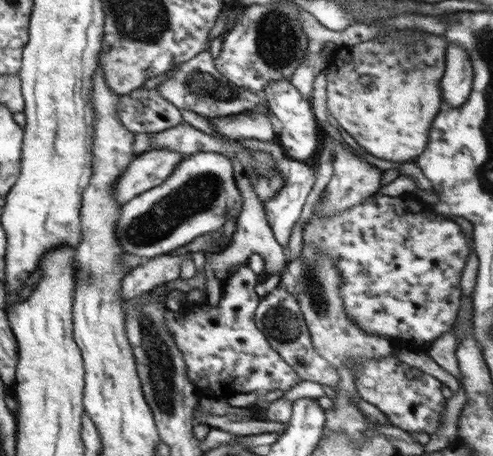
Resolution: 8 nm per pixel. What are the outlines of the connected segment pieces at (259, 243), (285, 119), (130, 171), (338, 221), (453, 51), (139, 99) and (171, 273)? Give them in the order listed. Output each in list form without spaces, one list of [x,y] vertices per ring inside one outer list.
[[[230,158],[230,160],[233,164],[233,175],[236,186],[239,188],[241,197],[243,198],[243,207],[237,216],[237,225],[235,233],[233,234],[233,241],[219,253],[212,252],[211,254],[206,254],[207,260],[209,260],[209,263],[215,271],[215,277],[221,282],[225,282],[228,277],[227,270],[229,268],[235,264],[243,264],[252,254],[260,254],[264,259],[263,275],[265,277],[272,275],[282,278],[282,274],[284,274],[284,270],[286,270],[290,259],[286,257],[284,247],[273,235],[273,230],[268,222],[263,203],[256,196],[256,193],[253,191],[253,185],[246,175],[246,167],[235,158]]]
[[[289,79],[270,81],[262,90],[262,95],[266,100],[269,110],[276,114],[282,122],[282,131],[277,135],[278,142],[283,151],[292,159],[299,161],[308,160],[315,152],[321,149],[323,142],[318,139],[320,132],[319,122],[314,116],[313,108]]]
[[[168,148],[151,149],[137,155],[116,184],[117,200],[123,205],[149,188],[162,184],[184,156],[182,152]]]
[[[374,193],[362,200],[361,203],[337,212],[335,215],[314,215],[302,228],[302,240],[306,244],[313,244],[316,248],[320,248],[326,256],[333,260],[333,265],[340,269],[342,282],[339,295],[343,300],[343,309],[346,316],[349,316],[349,319],[353,320],[366,333],[386,337],[390,342],[398,340],[400,345],[405,344],[404,346],[421,348],[439,338],[441,334],[448,333],[459,317],[457,312],[460,310],[461,296],[463,295],[461,276],[468,257],[474,253],[473,237],[471,235],[471,239],[468,239],[456,221],[442,217],[423,202]]]
[[[448,44],[446,74],[442,78],[442,96],[446,108],[452,110],[468,100],[473,83],[473,68],[465,48]]]
[[[155,87],[154,89],[137,88],[127,95],[122,95],[118,117],[125,128],[130,132],[136,133],[160,133],[184,122],[179,108],[176,108],[170,101],[167,101]]]
[[[173,252],[148,259],[133,268],[122,280],[121,296],[124,302],[158,285],[176,280],[180,276],[180,263],[184,259],[190,259],[190,253]]]

